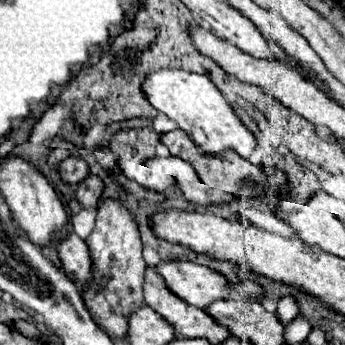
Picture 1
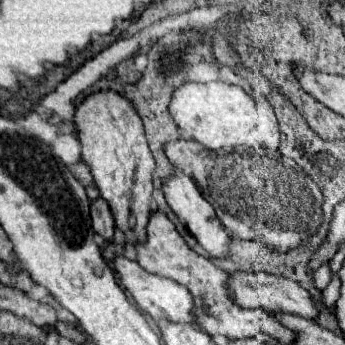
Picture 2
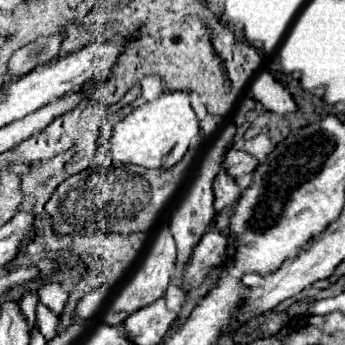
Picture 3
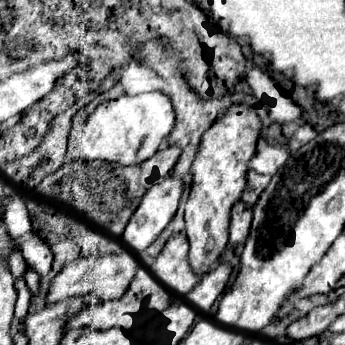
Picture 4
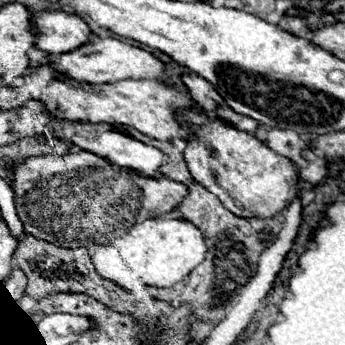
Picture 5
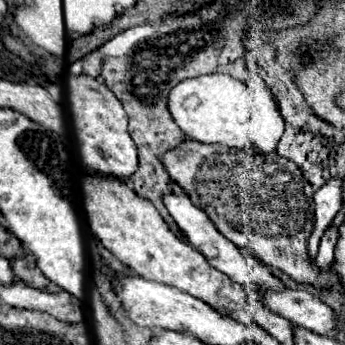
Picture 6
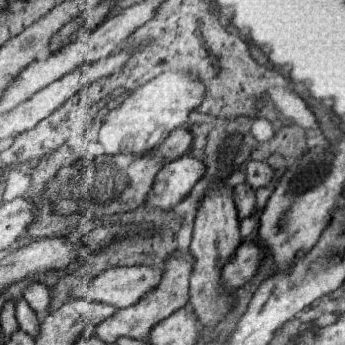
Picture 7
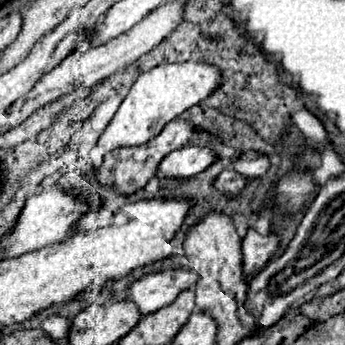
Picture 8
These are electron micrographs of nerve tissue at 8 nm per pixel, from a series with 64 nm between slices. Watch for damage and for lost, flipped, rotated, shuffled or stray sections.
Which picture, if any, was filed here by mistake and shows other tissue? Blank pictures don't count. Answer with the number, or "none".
none

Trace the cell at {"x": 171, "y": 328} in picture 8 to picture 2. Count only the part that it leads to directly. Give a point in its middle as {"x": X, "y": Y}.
{"x": 164, "y": 254}

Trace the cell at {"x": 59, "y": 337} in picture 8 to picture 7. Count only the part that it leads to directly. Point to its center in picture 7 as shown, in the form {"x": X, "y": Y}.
{"x": 40, "y": 299}

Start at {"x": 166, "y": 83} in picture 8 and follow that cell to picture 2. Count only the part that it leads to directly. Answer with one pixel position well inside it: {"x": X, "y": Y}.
{"x": 217, "y": 115}

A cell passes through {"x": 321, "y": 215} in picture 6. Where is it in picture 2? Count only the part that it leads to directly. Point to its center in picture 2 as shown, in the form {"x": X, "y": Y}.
{"x": 321, "y": 277}

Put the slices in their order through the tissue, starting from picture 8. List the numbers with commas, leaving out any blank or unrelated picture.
8, 1, 7, 3, 4, 2, 5, 6

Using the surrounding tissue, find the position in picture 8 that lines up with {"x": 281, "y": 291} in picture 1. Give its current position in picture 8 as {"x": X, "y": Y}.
{"x": 57, "y": 297}

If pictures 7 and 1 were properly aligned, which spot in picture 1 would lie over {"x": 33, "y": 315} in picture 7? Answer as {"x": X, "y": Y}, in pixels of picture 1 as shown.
{"x": 298, "y": 314}

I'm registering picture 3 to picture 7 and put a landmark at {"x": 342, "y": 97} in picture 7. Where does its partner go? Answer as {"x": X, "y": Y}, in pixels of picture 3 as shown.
{"x": 329, "y": 88}

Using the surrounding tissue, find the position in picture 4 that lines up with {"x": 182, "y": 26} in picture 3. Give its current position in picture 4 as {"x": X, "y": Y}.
{"x": 170, "y": 21}

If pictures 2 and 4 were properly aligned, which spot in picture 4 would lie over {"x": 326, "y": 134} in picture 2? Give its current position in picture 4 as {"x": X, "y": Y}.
{"x": 12, "y": 146}

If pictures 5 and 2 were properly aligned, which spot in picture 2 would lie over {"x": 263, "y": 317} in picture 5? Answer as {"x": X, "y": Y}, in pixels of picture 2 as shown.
{"x": 170, "y": 2}

